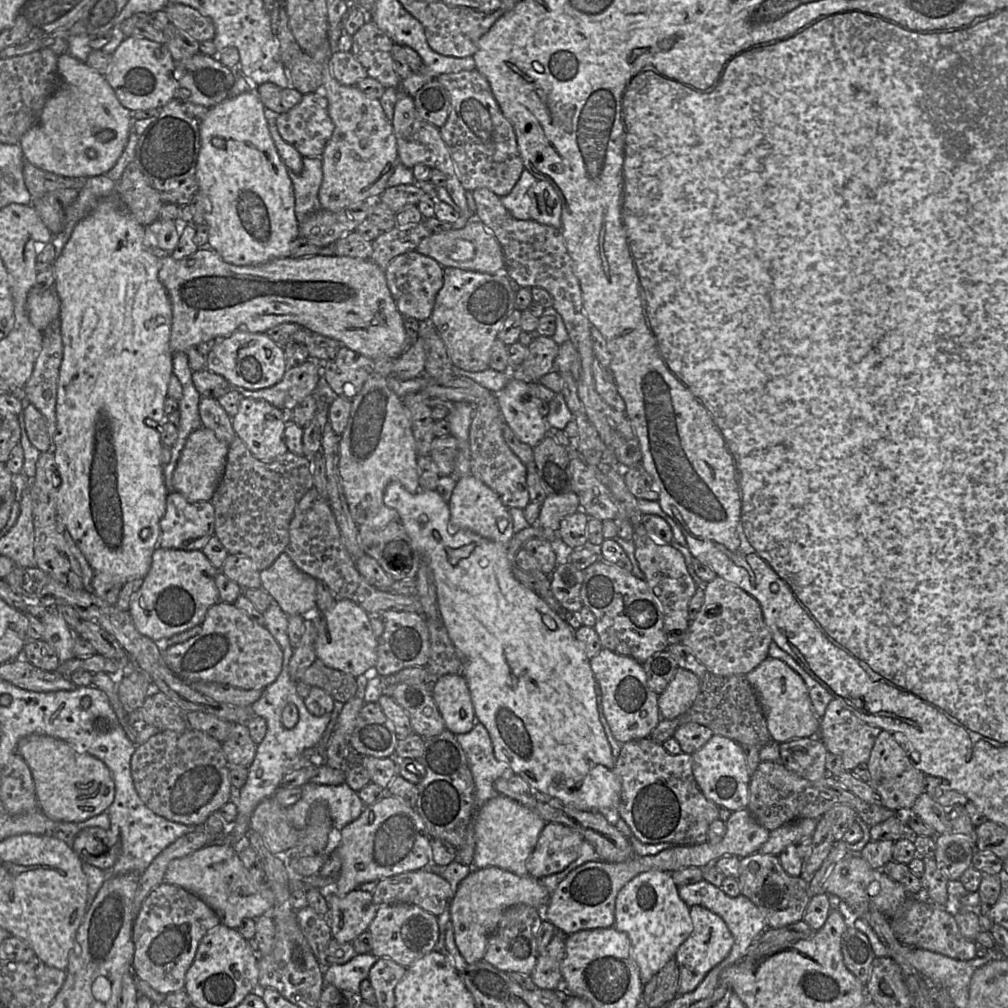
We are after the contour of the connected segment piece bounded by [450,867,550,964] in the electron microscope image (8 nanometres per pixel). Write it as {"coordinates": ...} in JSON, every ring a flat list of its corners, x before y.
{"coordinates":[[497,867,474,869,460,882,450,902,455,943,466,964,483,960,488,939,508,908,518,904,529,905,538,910,542,921,547,921,545,911,549,900,550,894,534,877,521,877]]}

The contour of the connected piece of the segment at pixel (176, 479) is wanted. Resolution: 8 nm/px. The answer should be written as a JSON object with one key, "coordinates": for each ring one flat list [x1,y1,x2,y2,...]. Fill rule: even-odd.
{"coordinates":[[200,426,194,430,186,440,173,473,174,491,191,503,211,501,224,475,228,448,211,429]]}

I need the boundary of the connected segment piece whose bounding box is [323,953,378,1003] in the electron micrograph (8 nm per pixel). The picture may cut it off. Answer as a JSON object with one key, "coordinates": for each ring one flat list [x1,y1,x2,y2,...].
{"coordinates":[[372,953,356,954,348,962,344,964,332,964,324,969,324,982,335,986,344,996,344,1003,348,997,358,997,360,992,360,983,368,978,369,971,374,963,377,961]]}

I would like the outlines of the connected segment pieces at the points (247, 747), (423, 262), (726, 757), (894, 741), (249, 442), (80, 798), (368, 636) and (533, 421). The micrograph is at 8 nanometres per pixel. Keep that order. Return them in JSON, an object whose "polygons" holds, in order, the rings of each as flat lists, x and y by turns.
{"polygons":[[[232,723,229,735,222,742,230,766,249,767,254,760,257,744,251,739,246,725]],[[416,250,395,257,385,271,386,281,398,311,419,322,430,320,436,297,443,287,444,268,433,258]],[[713,734,708,742,691,756,694,778,707,799,731,812,748,807,751,775,740,744,730,738]],[[882,730,868,760,870,785,879,794,881,805,897,813,911,813,917,798,925,792,926,774,913,764,905,747,905,740,900,742,893,733]],[[242,398,238,412,232,417,235,435,245,443,256,459,264,463,272,463,279,456,288,452,284,441,286,426,283,421,283,411,264,400]],[[46,735,23,737,17,746,32,773,35,792,42,812,61,822,82,822,106,811,115,798,112,774,104,762,88,754,79,753,63,740]],[[351,600,336,601,332,608,322,613,315,609,312,616,317,637,315,653,326,666,350,674,355,678,367,670,375,668,377,662,378,639,375,637,369,615,363,608]],[[510,379,495,395,506,425,522,443,534,448,550,434,550,429,536,406,525,401,528,393,528,384]]]}

